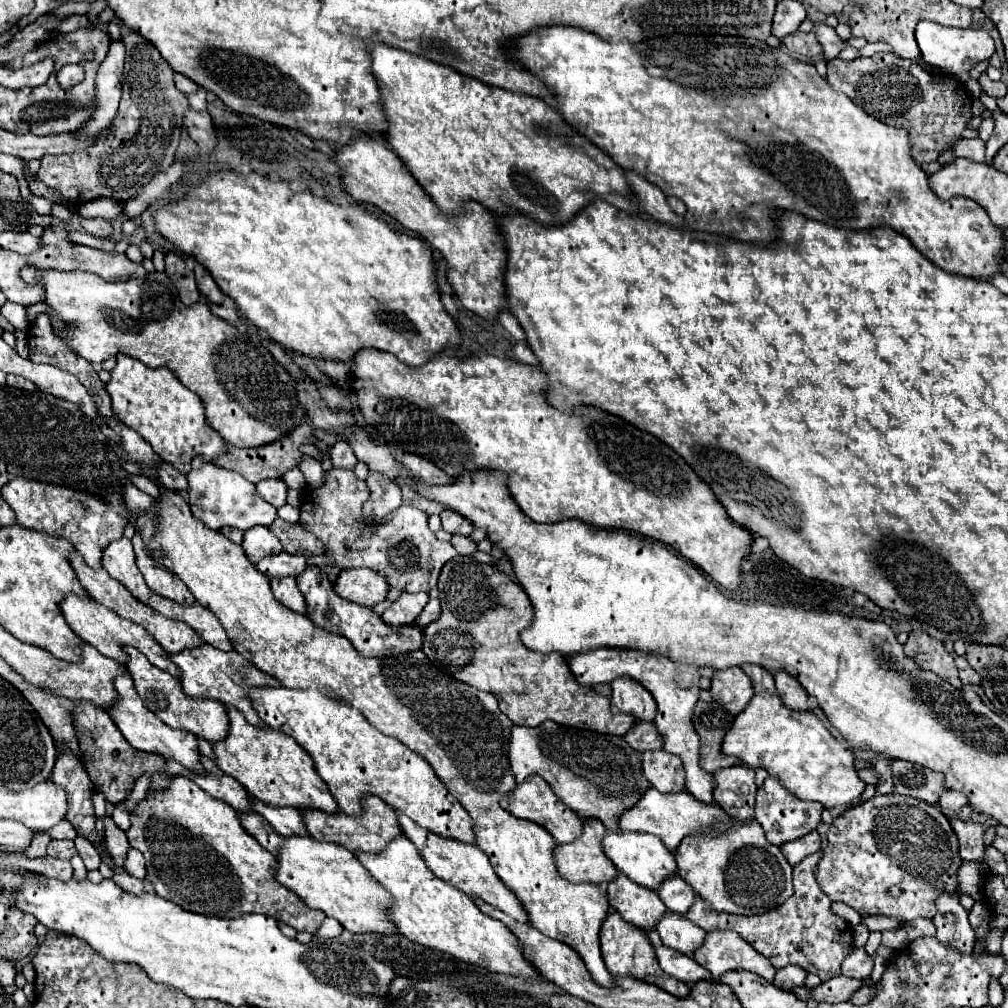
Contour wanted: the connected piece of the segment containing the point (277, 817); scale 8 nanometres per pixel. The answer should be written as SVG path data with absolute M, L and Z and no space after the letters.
M251 799L251 805L257 813L261 813L269 825L281 835L281 837L289 837L289 835L307 835L303 819L299 815L299 811L295 807L273 807L267 803L261 803L259 799Z

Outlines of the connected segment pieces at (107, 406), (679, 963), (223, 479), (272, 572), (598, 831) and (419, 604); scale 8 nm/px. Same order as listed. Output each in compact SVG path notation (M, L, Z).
M41 313L41 315L29 325L29 329L27 329L27 345L29 345L29 351L31 351L29 357L31 357L33 363L49 363L49 365L55 365L55 367L59 367L59 369L63 369L63 371L73 373L73 375L87 387L87 391L89 391L89 395L93 397L93 401L97 403L101 415L103 415L103 417L115 417L113 411L111 411L111 399L109 399L109 395L107 395L107 391L105 391L105 383L97 377L97 371L93 369L93 365L91 365L87 359L81 359L81 355L77 355L73 349L69 349L69 347L63 343L63 339L59 339L59 337L53 333L51 323L49 323L49 317L47 317L45 313Z
M665 945L655 947L655 955L657 955L661 969L679 981L689 983L689 981L703 981L703 979L709 981L711 979L709 971L705 971L701 965L697 965L695 959L689 955L677 953L675 949L669 949Z
M197 455L191 461L191 471L187 473L189 479L189 505L197 519L201 519L209 529L221 529L225 525L237 527L247 531L255 525L271 525L279 515L273 505L269 505L257 491L255 485L243 479L239 473L227 471L215 463L203 461Z
M285 551L277 553L277 555L267 555L261 561L255 563L255 569L261 571L265 577L297 577L303 573L303 569L307 567L307 559L305 557L295 557L289 555Z
M583 819L583 833L573 843L557 845L553 851L561 877L571 883L609 883L617 869L601 849L605 825L599 819Z
M403 593L389 609L385 609L381 617L387 625L411 625L415 623L417 615L421 615L427 601L427 593Z

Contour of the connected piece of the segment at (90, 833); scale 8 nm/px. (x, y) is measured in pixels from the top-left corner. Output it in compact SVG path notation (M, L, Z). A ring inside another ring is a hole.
M67 747L59 749L51 781L65 789L67 793L67 815L65 819L75 827L75 831L89 841L101 841L101 837L95 835L95 813L93 813L93 783L87 777L87 771L83 767L83 761L79 755L69 751Z

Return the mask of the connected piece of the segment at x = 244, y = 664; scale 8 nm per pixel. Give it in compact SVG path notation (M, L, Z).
M207 643L187 649L187 651L171 653L169 659L179 667L179 671L181 671L179 681L183 685L183 691L189 697L207 697L207 699L215 699L225 705L233 705L245 715L245 719L249 723L263 727L263 723L259 723L255 709L251 707L251 701L245 699L245 691L247 691L247 687L253 687L253 685L255 687L279 687L281 683L275 677L269 677L267 673L259 671L253 663L249 663L249 659L245 659L237 651L227 651L227 653L217 651L215 647L209 647Z

